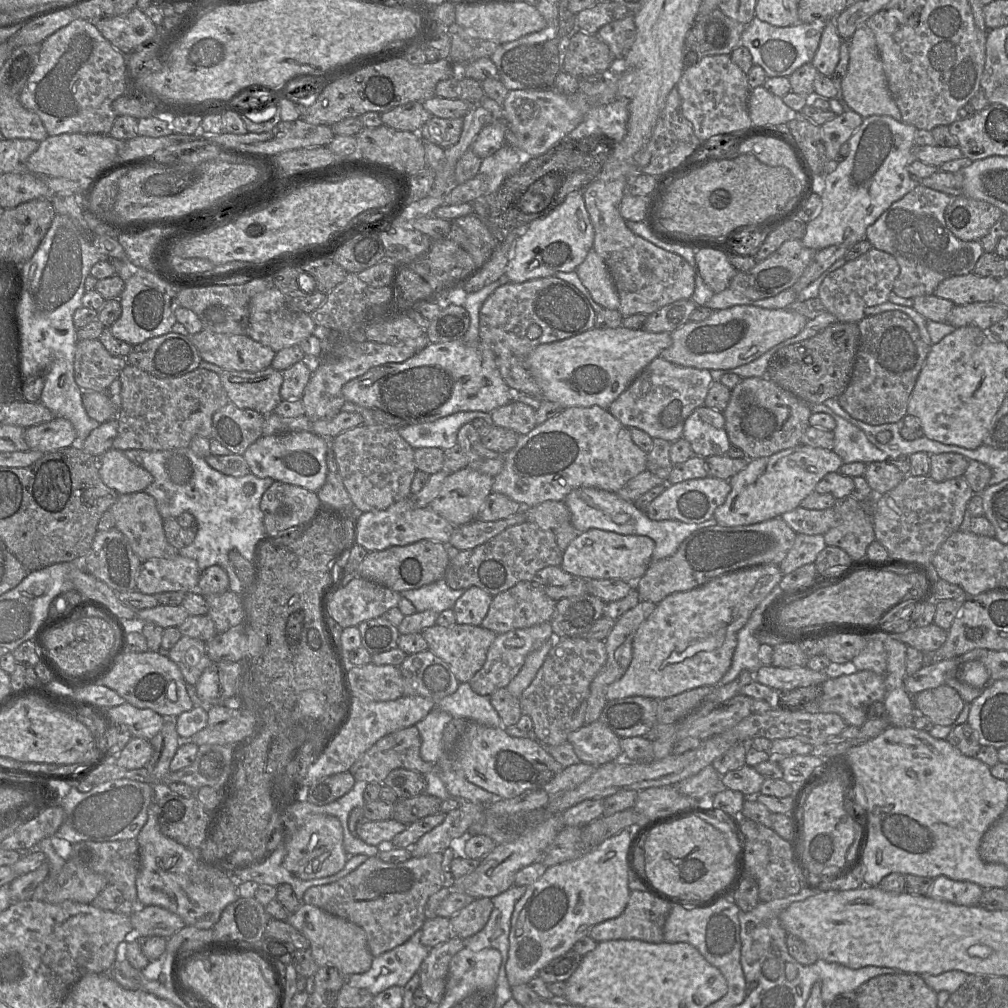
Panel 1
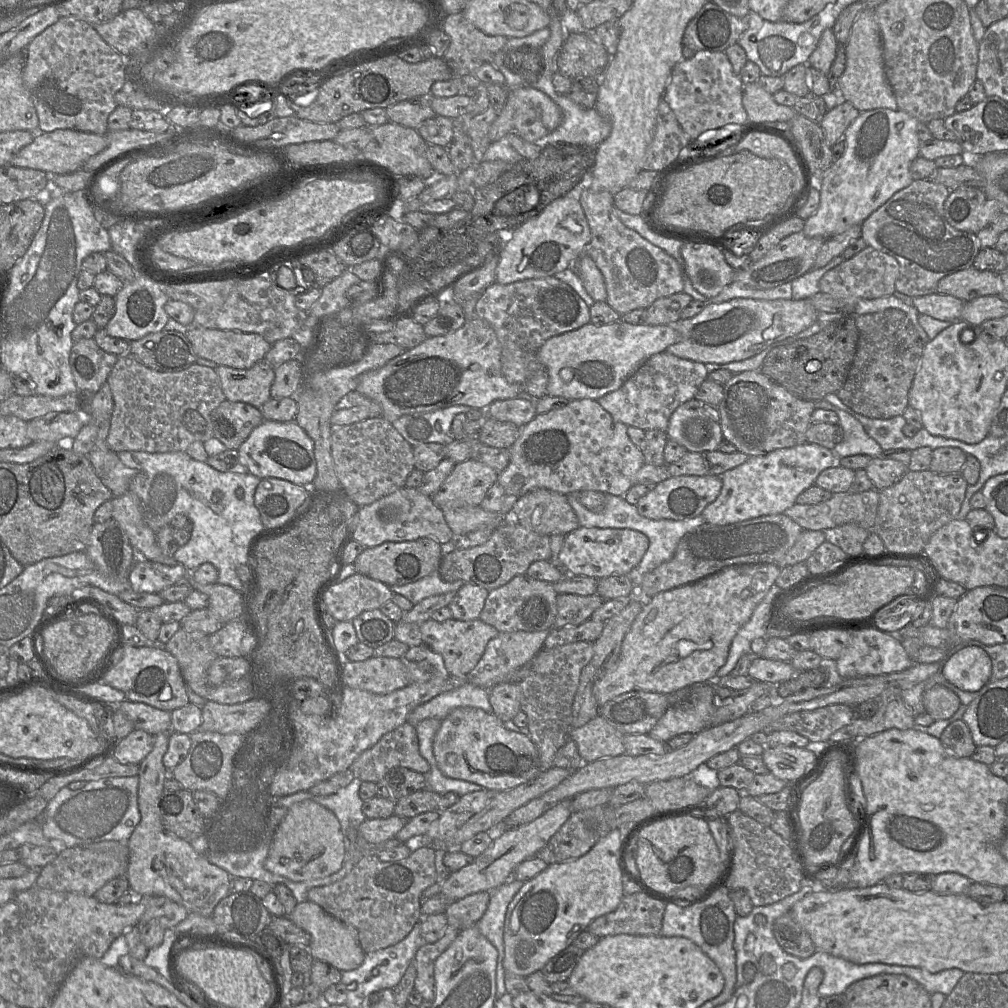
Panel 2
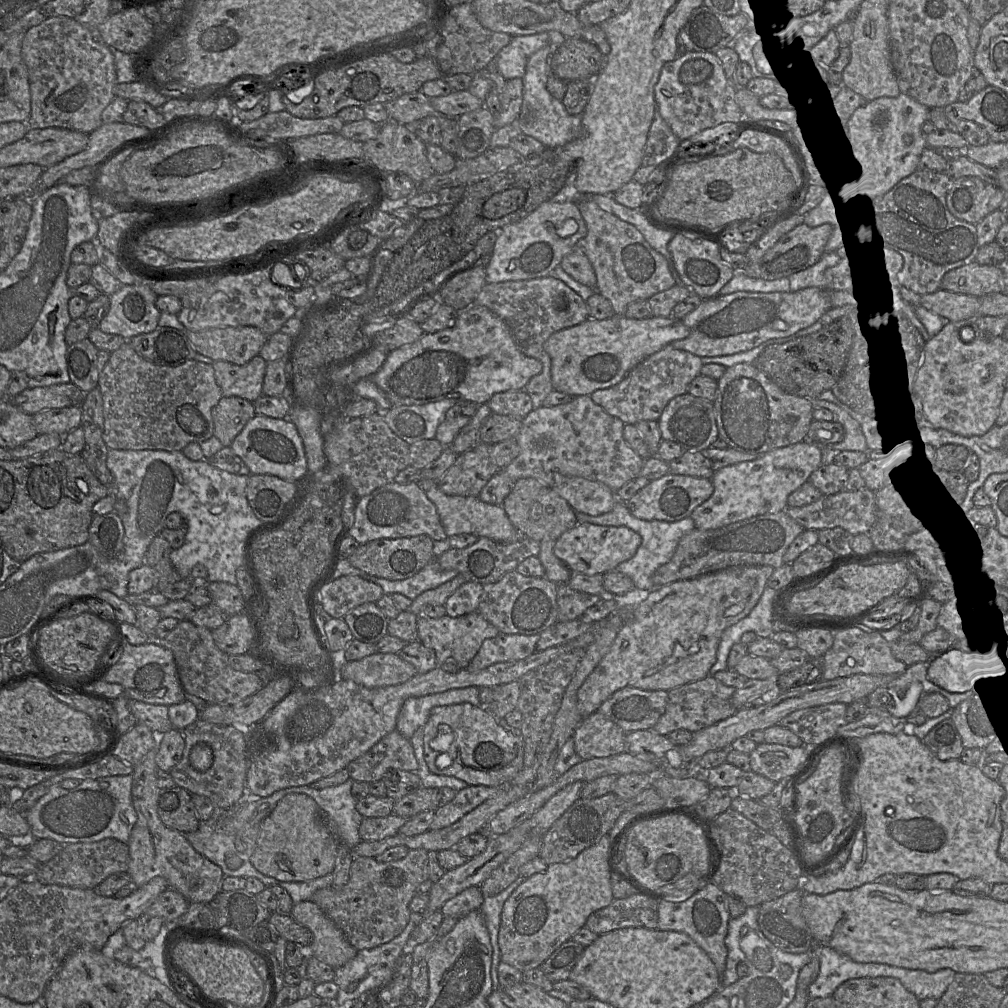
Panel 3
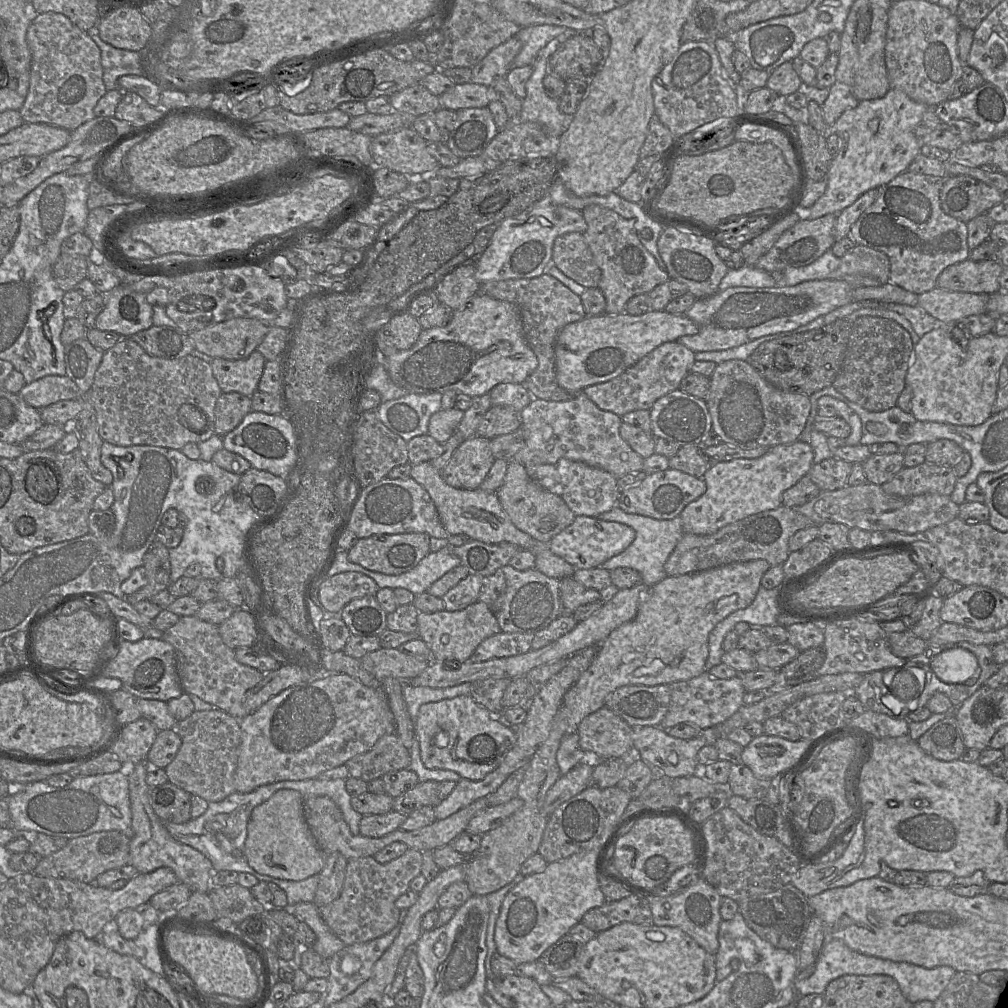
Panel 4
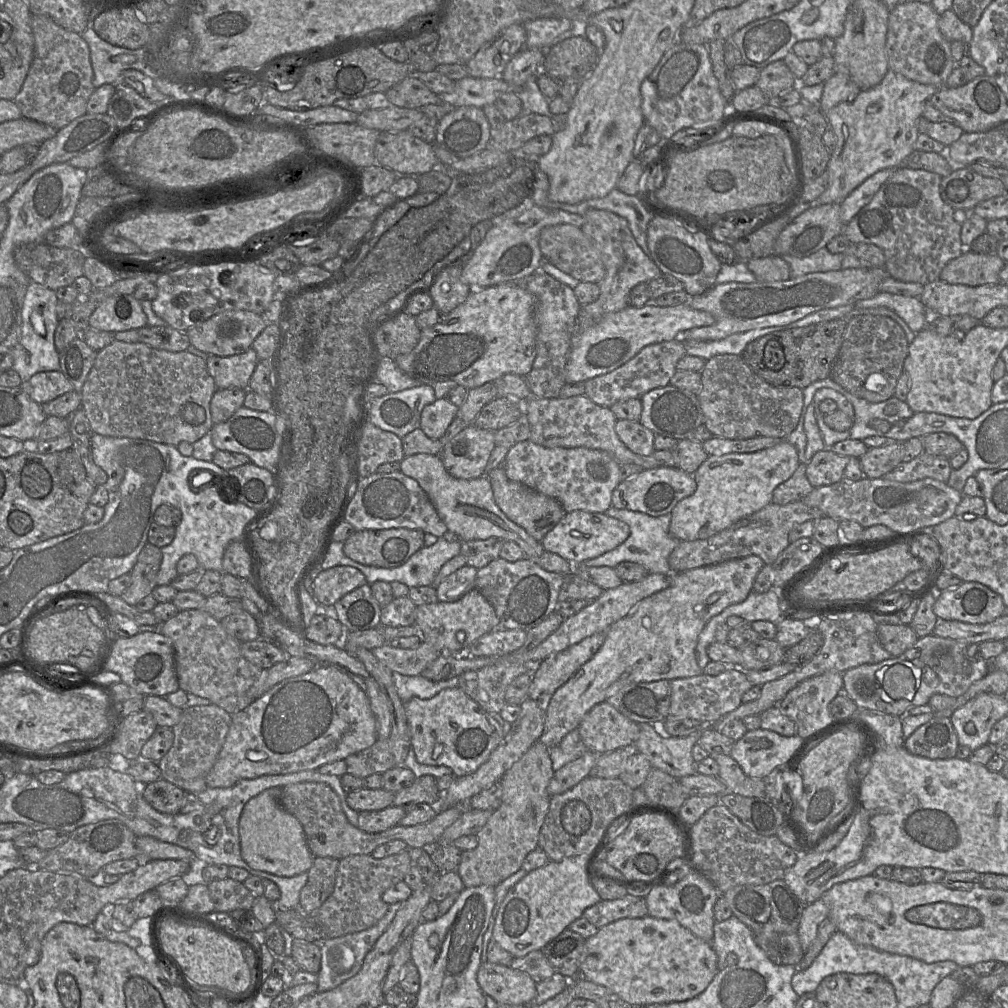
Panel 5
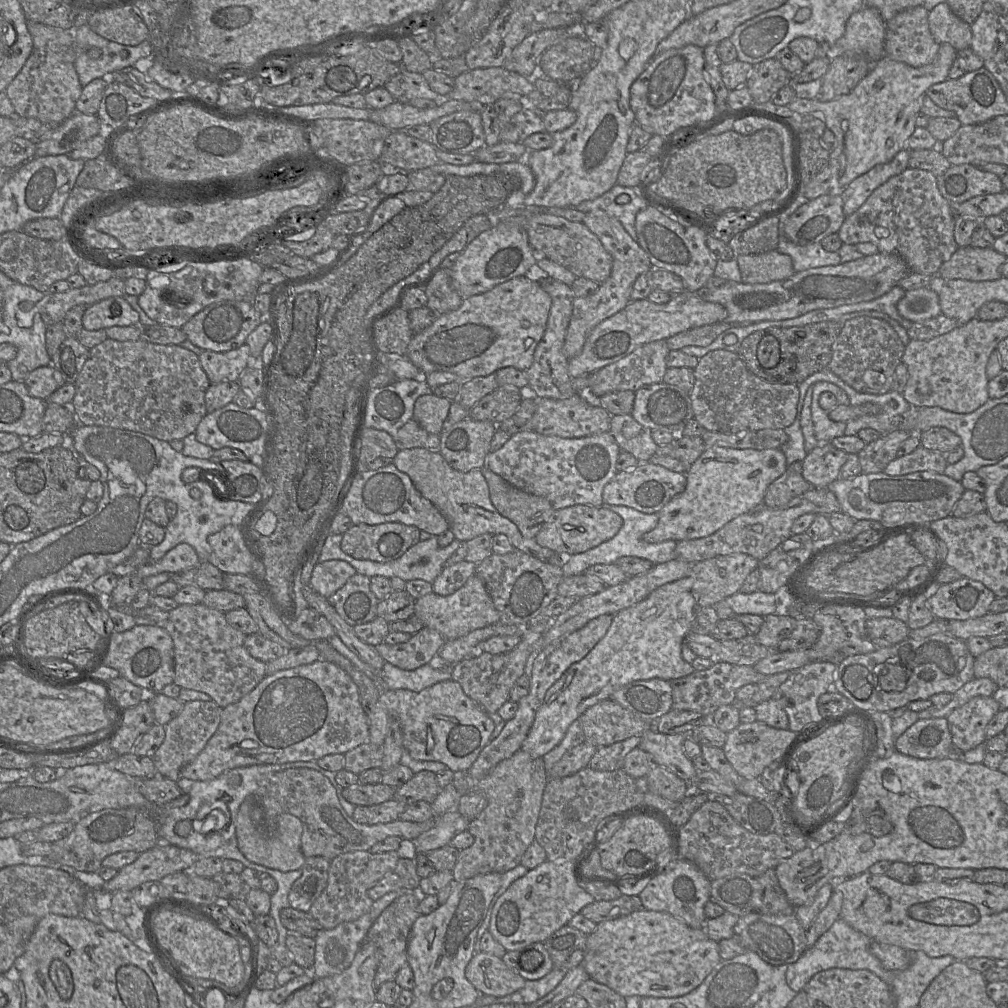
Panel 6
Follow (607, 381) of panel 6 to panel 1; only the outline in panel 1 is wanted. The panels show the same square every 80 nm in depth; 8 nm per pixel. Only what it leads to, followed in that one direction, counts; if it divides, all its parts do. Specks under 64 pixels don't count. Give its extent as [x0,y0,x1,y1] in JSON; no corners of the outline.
[608,356,713,442]

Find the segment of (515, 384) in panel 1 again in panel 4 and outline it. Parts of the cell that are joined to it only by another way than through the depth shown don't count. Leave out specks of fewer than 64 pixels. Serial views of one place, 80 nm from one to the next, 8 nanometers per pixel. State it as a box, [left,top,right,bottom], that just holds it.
[480,273,587,400]

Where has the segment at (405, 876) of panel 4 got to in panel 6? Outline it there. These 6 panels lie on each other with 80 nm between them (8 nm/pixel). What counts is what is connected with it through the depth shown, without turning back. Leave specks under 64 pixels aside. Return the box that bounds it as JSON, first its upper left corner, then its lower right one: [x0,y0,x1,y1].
[309,851,400,929]

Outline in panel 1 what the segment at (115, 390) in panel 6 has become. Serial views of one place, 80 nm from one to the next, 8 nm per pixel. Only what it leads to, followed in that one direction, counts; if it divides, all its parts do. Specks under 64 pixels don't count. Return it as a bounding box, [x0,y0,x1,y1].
[113,364,230,451]

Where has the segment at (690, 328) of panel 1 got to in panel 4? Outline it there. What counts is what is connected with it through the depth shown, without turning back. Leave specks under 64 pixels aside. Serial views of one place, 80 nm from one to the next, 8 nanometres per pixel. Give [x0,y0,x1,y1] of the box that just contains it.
[676,279,852,352]

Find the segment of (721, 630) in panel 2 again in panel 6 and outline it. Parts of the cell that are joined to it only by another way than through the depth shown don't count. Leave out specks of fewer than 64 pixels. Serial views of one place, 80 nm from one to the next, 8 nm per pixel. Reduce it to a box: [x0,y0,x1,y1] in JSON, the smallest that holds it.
[520,553,759,757]

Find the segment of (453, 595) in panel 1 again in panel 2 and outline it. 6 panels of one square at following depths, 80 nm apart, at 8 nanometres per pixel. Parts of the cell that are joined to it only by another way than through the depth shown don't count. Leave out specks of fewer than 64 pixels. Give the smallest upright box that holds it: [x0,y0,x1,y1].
[389,572,464,605]

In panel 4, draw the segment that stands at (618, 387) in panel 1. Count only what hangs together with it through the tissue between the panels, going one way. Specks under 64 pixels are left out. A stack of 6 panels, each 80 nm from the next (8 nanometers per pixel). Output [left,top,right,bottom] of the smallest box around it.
[554,310,698,391]

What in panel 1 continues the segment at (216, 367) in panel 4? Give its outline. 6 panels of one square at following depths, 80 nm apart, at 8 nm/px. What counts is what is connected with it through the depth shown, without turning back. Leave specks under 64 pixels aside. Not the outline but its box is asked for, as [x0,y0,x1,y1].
[219,367,283,416]

